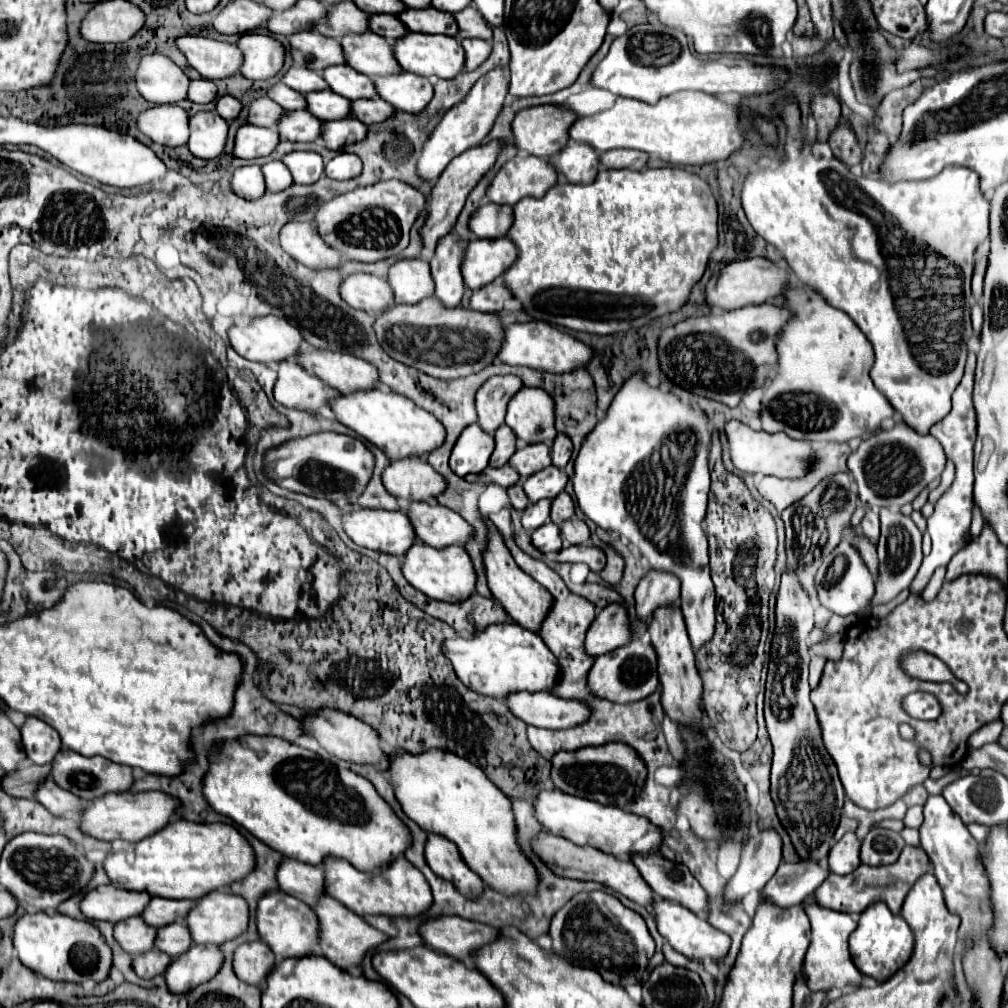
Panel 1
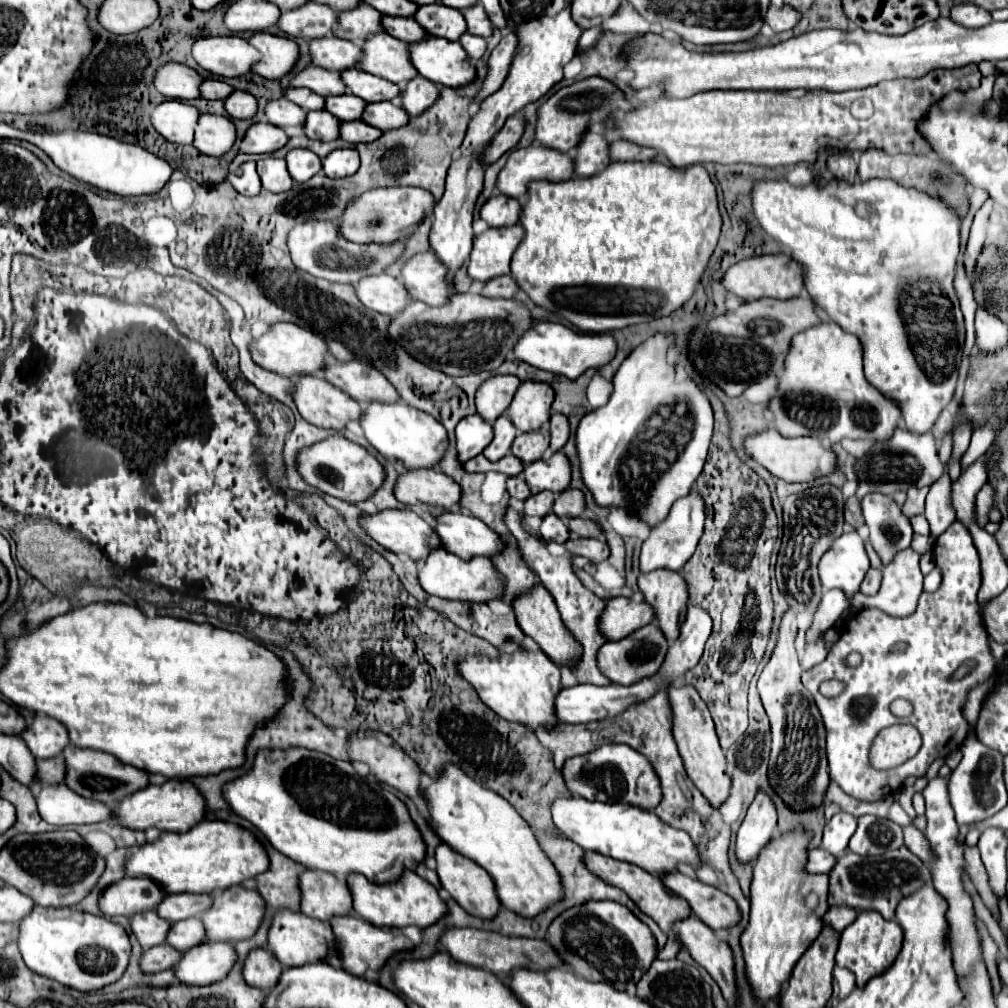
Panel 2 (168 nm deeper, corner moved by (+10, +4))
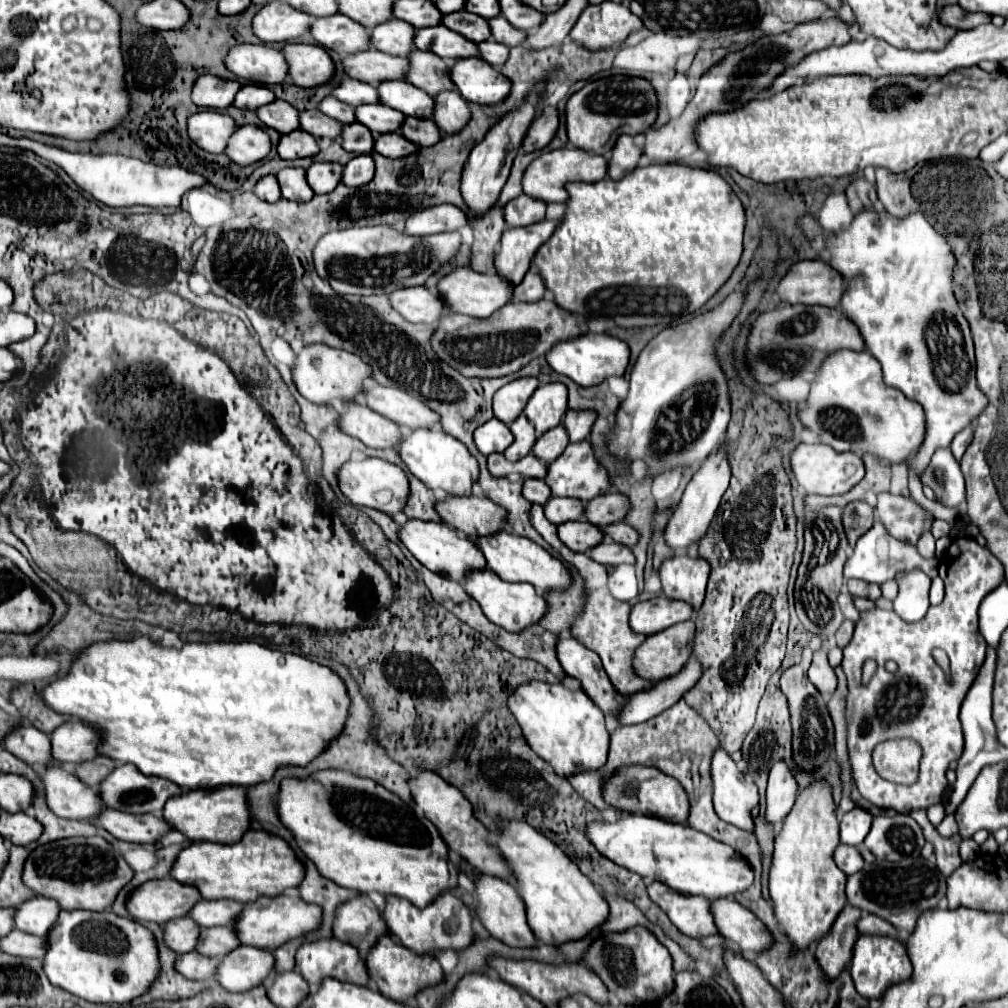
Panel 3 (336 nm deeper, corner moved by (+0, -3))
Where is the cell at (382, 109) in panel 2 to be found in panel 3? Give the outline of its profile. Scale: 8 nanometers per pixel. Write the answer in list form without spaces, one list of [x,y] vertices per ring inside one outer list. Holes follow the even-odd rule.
[[[406,117],[398,133],[404,135],[408,141],[422,145],[422,147],[438,143],[442,135],[432,119],[416,119],[416,117]]]

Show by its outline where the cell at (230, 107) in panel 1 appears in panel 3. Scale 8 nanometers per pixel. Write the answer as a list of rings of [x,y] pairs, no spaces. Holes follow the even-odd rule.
[[[286,101],[268,103],[264,107],[258,107],[254,113],[266,127],[276,129],[278,133],[290,133],[298,129],[298,111]]]

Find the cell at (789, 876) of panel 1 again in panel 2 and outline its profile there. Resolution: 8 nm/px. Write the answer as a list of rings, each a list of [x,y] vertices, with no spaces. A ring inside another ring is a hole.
[[[814,848],[814,850],[810,850],[806,870],[812,872],[812,874],[826,874],[826,872],[832,870],[834,864],[836,864],[836,856],[832,856],[824,848]]]

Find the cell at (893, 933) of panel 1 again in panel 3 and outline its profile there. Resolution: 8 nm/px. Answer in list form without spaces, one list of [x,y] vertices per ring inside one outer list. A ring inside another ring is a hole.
[[[860,935],[854,945],[850,973],[854,979],[856,991],[866,999],[872,999],[872,997],[876,999],[876,997],[882,997],[882,993],[890,985],[908,979],[912,973],[912,965],[910,965],[910,959],[906,955],[906,947],[902,941],[888,935]]]

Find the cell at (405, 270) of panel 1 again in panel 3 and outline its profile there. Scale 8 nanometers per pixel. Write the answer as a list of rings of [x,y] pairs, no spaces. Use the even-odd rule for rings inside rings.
[[[454,267],[446,277],[438,281],[438,291],[450,311],[470,315],[470,317],[490,317],[512,297],[512,285],[506,283],[506,279],[502,279],[496,273],[494,275],[476,273],[470,267]]]

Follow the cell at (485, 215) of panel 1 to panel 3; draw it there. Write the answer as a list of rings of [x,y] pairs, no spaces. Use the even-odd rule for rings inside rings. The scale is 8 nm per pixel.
[[[520,195],[518,199],[512,199],[504,207],[504,219],[508,227],[524,227],[524,225],[534,225],[544,219],[546,213],[546,203],[530,199],[526,195]]]

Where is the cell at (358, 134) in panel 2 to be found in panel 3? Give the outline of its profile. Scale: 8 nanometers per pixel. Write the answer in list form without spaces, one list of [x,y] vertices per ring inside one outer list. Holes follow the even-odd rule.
[[[382,133],[382,135],[374,137],[374,151],[384,157],[390,157],[390,159],[410,155],[410,153],[414,153],[414,149],[416,149],[416,145],[406,141],[400,133]]]

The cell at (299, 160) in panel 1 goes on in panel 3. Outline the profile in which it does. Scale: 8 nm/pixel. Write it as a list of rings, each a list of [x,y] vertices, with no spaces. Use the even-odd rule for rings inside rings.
[[[314,163],[306,169],[306,181],[316,193],[330,193],[342,179],[340,163]]]

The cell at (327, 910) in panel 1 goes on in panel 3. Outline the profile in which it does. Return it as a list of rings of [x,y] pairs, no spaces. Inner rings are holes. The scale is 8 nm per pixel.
[[[388,933],[380,935],[376,939],[376,943],[370,947],[370,951],[366,955],[366,969],[368,969],[370,983],[374,983],[376,989],[384,997],[390,997],[394,1001],[404,1001],[404,999],[412,997],[418,989],[440,983],[442,975],[444,975],[440,963],[432,955],[418,955],[418,953],[402,947],[400,943],[396,943],[396,939]]]

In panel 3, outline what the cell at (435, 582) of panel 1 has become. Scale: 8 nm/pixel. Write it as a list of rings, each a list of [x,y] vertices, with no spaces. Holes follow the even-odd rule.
[[[470,569],[464,577],[464,591],[482,607],[484,615],[496,623],[498,627],[504,627],[508,631],[522,631],[524,627],[536,623],[546,613],[546,601],[542,595],[536,593],[530,583],[506,583],[498,579],[488,569]]]

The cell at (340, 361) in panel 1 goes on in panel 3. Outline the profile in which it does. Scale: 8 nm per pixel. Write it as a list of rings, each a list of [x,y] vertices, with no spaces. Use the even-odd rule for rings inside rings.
[[[370,379],[364,383],[362,401],[370,409],[392,419],[404,429],[432,427],[434,423],[438,423],[438,415],[432,409],[428,409],[422,401],[418,401],[416,397],[406,395],[406,391],[400,391],[394,387],[384,387]]]

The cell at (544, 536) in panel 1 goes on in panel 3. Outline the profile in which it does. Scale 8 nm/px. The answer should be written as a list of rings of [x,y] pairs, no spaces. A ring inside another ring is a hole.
[[[568,521],[558,525],[558,537],[568,549],[576,553],[588,553],[594,545],[598,545],[604,539],[602,529],[590,525],[588,521]]]

